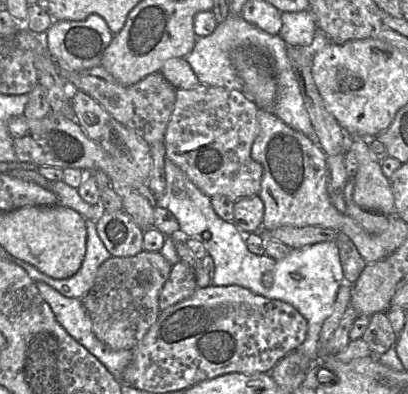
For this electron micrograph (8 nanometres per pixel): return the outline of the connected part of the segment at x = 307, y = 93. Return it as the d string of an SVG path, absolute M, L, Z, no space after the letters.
M293 66L300 85L304 104L317 135L317 143L326 156L333 156L347 151L347 132L336 118L326 109L312 76L311 66Z

